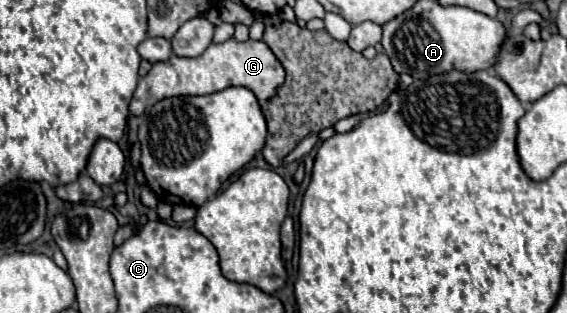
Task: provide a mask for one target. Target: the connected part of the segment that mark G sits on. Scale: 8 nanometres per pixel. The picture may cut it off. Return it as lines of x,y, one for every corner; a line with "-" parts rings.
229,39
225,43
211,43
203,55
195,57
195,59
187,59
187,57
177,57
173,55
169,61
163,63
155,63
151,67
151,71
141,77
139,87
133,93
133,101
131,101
131,113
133,115
141,115
147,105
155,105
157,101
165,99
165,97
179,97
179,95
209,95
209,93
217,93
223,91
227,87
233,85
241,85
251,89
257,99
263,103
267,99
271,99
273,95
277,95
277,87
285,81
285,69
279,63
279,59
273,55
273,51
269,51
269,45
263,41
245,41
239,43
235,39

